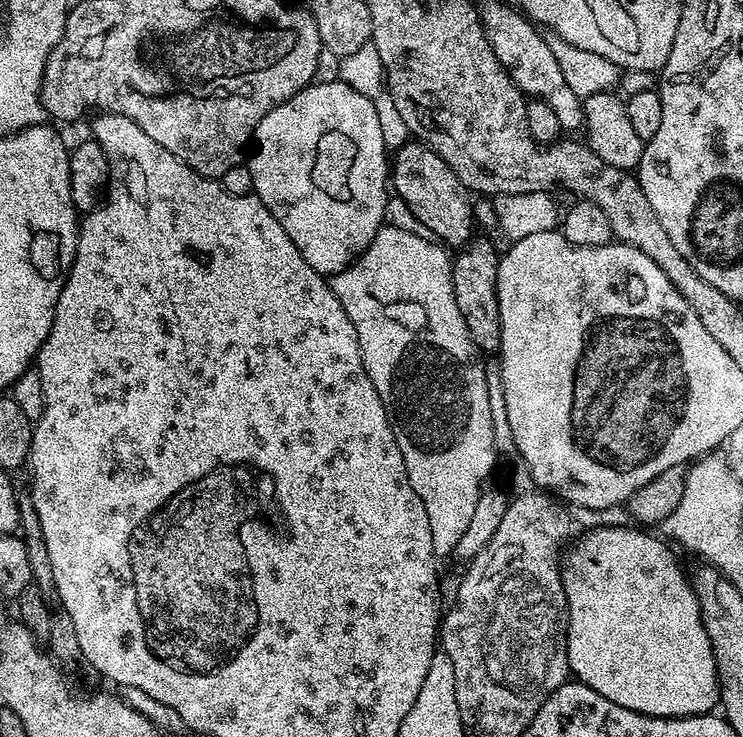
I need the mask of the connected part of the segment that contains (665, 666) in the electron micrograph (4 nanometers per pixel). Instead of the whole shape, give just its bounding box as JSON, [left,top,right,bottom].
[560,524,720,716]

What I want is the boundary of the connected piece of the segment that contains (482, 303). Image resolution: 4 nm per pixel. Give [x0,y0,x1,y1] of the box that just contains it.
[452,238,502,354]

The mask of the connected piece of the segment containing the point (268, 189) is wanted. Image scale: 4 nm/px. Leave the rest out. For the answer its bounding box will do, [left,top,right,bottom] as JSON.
[246,79,390,278]

